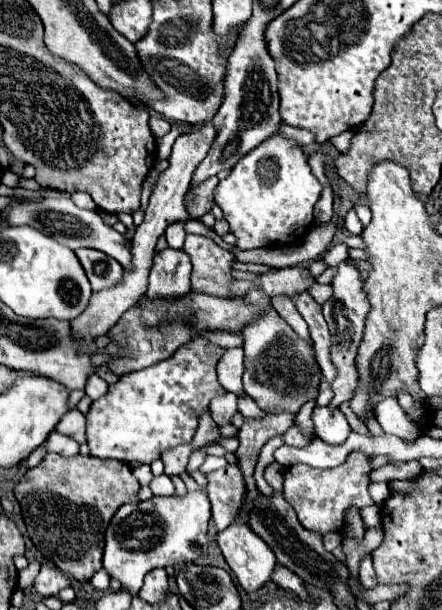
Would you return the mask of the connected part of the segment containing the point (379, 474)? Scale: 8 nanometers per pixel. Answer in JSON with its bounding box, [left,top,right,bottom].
[371,460,423,482]

